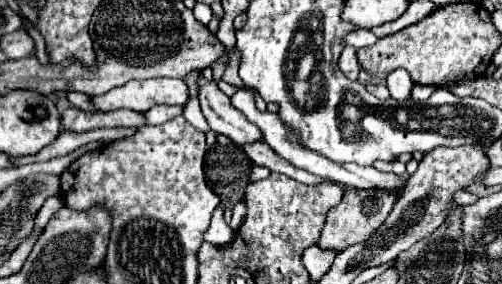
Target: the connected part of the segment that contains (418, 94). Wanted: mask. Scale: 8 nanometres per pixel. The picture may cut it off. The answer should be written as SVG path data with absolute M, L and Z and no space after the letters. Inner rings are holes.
M415 83L409 99L413 99L413 101L425 101L425 99L431 97L433 91L435 91L435 87L425 87L425 85L417 85L417 83Z

